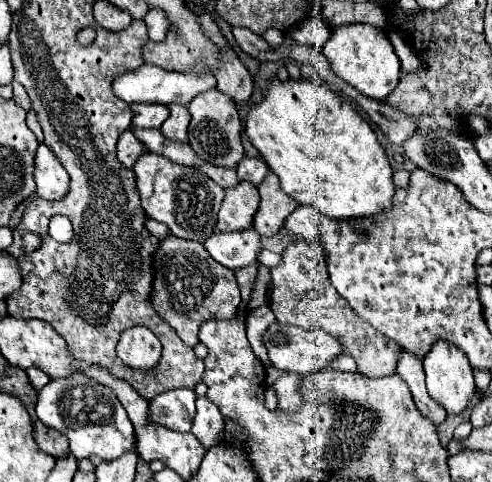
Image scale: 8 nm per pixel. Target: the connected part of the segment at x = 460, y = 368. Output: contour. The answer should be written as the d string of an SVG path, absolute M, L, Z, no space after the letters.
M434 343L434 347L430 349L430 355L426 355L424 359L424 371L426 371L428 393L438 405L442 405L448 413L462 413L468 407L468 403L476 393L476 385L474 385L472 367L466 355L458 351L458 347L448 343Z

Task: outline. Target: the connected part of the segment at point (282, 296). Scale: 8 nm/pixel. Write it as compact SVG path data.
M294 239L282 253L282 263L270 269L272 275L272 293L270 309L276 315L278 323L296 325L302 329L324 329L334 335L358 363L358 371L366 377L384 377L396 373L396 363L400 359L402 347L378 333L370 323L360 319L348 301L338 295L332 287L326 271L326 253L318 241Z

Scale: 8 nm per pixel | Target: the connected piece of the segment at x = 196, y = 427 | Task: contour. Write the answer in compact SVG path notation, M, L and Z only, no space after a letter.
M196 397L196 415L192 423L192 433L208 449L222 441L224 437L224 417L218 407L210 403L208 397Z

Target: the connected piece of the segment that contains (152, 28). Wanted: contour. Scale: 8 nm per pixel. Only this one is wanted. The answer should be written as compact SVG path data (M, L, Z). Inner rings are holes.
M148 9L148 13L144 15L144 23L148 27L148 37L152 41L164 41L172 23L170 19L166 17L166 13L162 9Z

